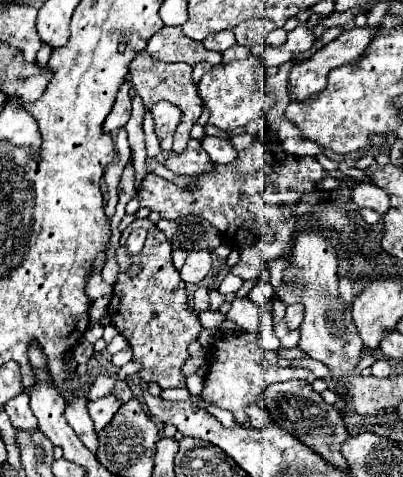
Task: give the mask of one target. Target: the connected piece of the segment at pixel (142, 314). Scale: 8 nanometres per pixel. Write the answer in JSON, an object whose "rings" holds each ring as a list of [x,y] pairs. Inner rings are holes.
{"rings":[[[136,219],[134,223],[130,223],[122,231],[120,247],[116,249],[116,261],[118,261],[120,273],[118,273],[118,281],[114,285],[114,293],[108,305],[108,315],[112,319],[112,325],[120,331],[120,335],[124,335],[128,345],[134,349],[132,361],[142,365],[142,369],[136,373],[142,381],[146,383],[156,381],[162,389],[186,387],[188,383],[188,391],[196,393],[202,387],[206,369],[200,367],[196,373],[184,379],[182,365],[188,359],[188,345],[198,339],[202,325],[196,313],[188,307],[184,281],[174,269],[170,253],[172,253],[172,245],[166,241],[164,233],[156,225],[152,225],[148,219]],[[136,227],[144,227],[148,231],[148,237],[146,237],[144,249],[138,255],[128,257],[124,249],[124,241],[126,241],[126,235],[130,235],[130,231]],[[130,265],[140,265],[140,273],[136,277],[128,275]]]}

